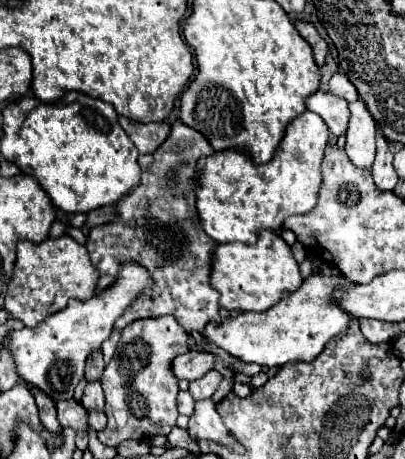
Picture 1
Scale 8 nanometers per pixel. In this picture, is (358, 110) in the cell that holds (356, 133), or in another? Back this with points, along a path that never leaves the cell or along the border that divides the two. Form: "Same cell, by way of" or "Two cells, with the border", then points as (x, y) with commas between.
Same cell, by way of (364, 126)

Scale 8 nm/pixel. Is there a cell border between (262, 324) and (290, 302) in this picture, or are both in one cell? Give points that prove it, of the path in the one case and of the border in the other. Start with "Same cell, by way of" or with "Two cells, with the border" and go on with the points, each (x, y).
Same cell, by way of (264, 326), (289, 312)

